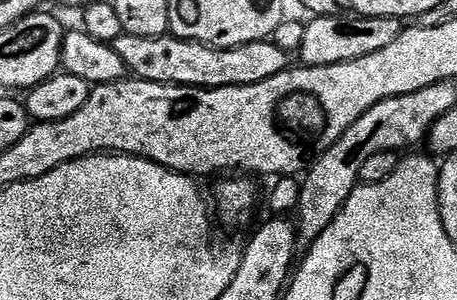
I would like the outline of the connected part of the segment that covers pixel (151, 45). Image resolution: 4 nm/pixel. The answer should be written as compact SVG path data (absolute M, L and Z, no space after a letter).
M122 33L112 45L116 52L120 52L120 60L124 60L127 71L133 77L140 78L144 82L159 82L165 86L198 86L202 90L215 90L225 86L247 86L248 84L260 84L260 80L268 80L288 69L287 54L272 40L253 42L227 50L216 50L212 46L189 42L173 36L149 38Z

